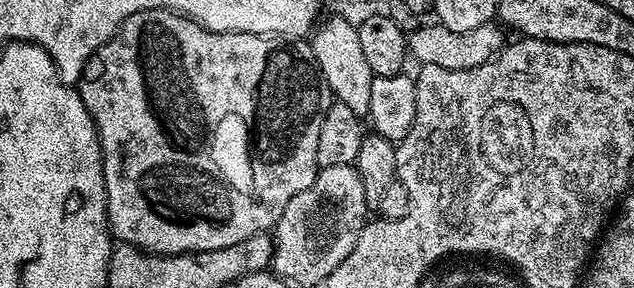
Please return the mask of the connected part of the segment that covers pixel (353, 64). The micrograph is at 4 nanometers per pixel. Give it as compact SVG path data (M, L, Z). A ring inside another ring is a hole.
M332 17L324 26L322 25L310 37L310 42L312 41L311 60L320 70L320 74L324 76L324 82L327 83L333 98L346 103L346 107L350 107L354 115L358 115L361 119L367 118L370 107L370 83L373 76L364 58L356 25L348 22L344 17Z

